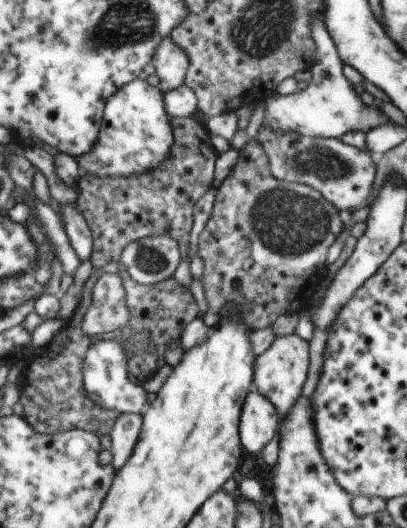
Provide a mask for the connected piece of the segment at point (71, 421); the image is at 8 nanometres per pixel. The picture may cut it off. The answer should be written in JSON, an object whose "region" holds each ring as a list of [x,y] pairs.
{"region":[[[100,268],[92,269],[89,278],[83,283],[79,304],[60,328],[61,332],[57,334],[57,338],[28,361],[21,373],[18,401],[23,407],[22,418],[39,434],[50,435],[69,429],[81,429],[91,431],[99,437],[110,431],[119,416],[116,410],[101,408],[96,402],[89,400],[82,387],[81,366],[84,354],[94,339],[83,334],[80,322],[90,303],[92,286],[102,274],[103,270]]]}

